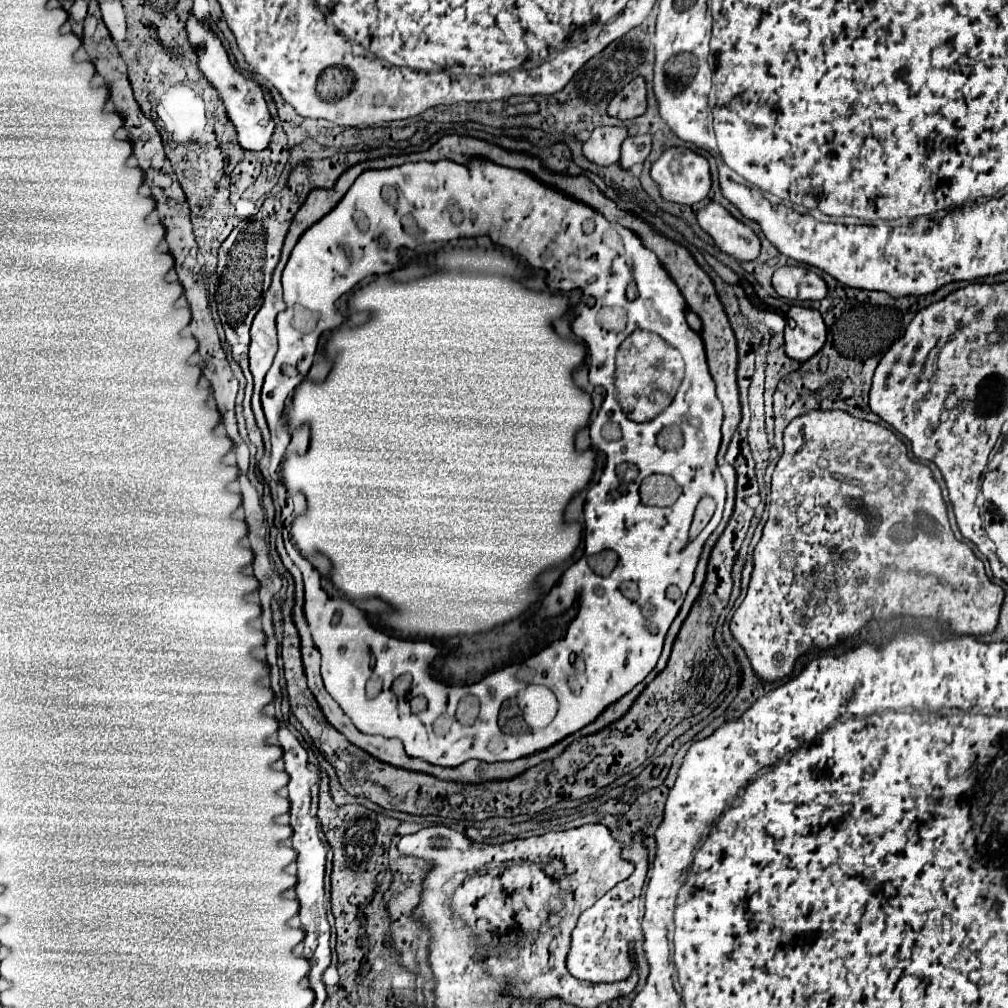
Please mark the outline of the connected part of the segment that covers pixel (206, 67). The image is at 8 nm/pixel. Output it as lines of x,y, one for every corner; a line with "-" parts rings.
194,13
188,15
186,33
188,33
190,47
196,51
196,57
198,57
198,69
208,79
208,83
218,91
218,95
226,107
226,115
238,133
240,147
250,149
250,151
266,149
270,143
272,131
274,131
274,121
272,121
272,115
268,113
268,107
266,107
266,101
262,95
262,87
254,79
246,79
240,73
236,73
220,37
212,29
208,29

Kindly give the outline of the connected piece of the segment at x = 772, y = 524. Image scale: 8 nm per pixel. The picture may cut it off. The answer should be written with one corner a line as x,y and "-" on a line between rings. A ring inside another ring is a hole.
814,409
814,411
808,411
808,413
804,413
804,415
798,415
798,417
796,417
796,419
794,419
794,421
792,421
792,423
790,423
790,425
788,425
788,427
786,427
786,431
784,431
784,453
782,453
782,457
780,457
780,461
778,461
778,463
776,463
776,469
774,469
774,473
772,473
772,487
770,487
770,493
772,493
772,495
770,495
770,517
768,517
768,521
766,521
766,525
764,525
764,531
762,531
762,539
760,539
760,541
758,541
758,545
756,545
756,547
754,547
754,553
752,553
752,557
754,557
754,571
752,571
752,577
750,577
750,583
748,583
748,593
746,593
746,597
744,597
744,601
742,601
742,605
740,605
740,607
738,607
738,609
736,609
736,611
734,611
734,617
732,617
732,621
730,621
730,633
732,633
732,637
734,637
734,639
736,639
736,641
738,641
738,643
740,643
740,647
742,647
742,649
744,649
744,651
746,651
746,655
748,655
748,659
750,659
750,665
752,665
752,669
754,669
754,673
756,673
756,675
758,675
758,677
760,677
760,679
762,679
762,681
778,681
778,680
780,680
780,679
784,679
784,677
786,677
786,676
789,676
789,675
791,675
791,673
792,673
792,671
794,671
794,665
796,665
796,659
798,659
798,657
800,657
800,655
804,655
804,653
808,653
808,651
816,651
816,649
830,649
830,647
836,647
836,645
838,645
838,643
842,643
842,641
844,641
844,639
846,639
846,637
856,637
856,635
858,635
858,633
860,633
860,631
862,631
862,629
864,629
864,627
866,627
866,623
868,623
868,621
872,621
872,619
884,619
884,621
888,621
888,619
894,619
894,617
898,617
898,615
910,615
910,617
918,617
918,619
920,619
920,617
932,617
932,619
936,619
936,621
944,621
944,623
946,623
946,625
948,625
948,633
950,633
950,635
976,635
976,637
980,637
980,635
986,635
986,633
992,633
992,631
994,631
994,629
996,629
996,627
998,627
998,617
1000,617
1000,607
1002,607
1002,601
1004,601
1004,589
1002,589
1002,587
1000,587
1000,585
994,585
994,583
992,583
992,581
990,581
990,579
988,579
988,575
986,575
986,571
984,571
984,563
982,563
982,561
980,561
980,559
978,559
978,557
976,557
976,555
974,555
974,553
972,553
972,549
970,549
970,547
968,547
968,545
964,545
964,543
962,543
962,541
958,541
958,539
956,539
956,537
954,537
954,533
952,533
952,527
950,527
950,521
948,521
948,507
946,507
946,501
944,501
944,499
942,499
942,491
940,491
940,485
938,485
938,483
936,483
936,481
934,481
934,475
932,475
932,471
930,471
930,467
926,467
926,465
924,465
924,463
916,463
916,461
912,461
912,459
910,459
910,457
908,457
908,449
906,449
906,445
904,445
904,443
902,443
902,441
900,441
900,439
898,439
898,437
896,437
896,435
894,435
894,433
892,433
892,431
890,431
890,429
888,429
888,427
884,427
884,425
880,425
880,423
872,423
872,421
862,421
862,419
856,419
856,417
852,417
852,415
850,415
850,413
846,413
846,411
836,411
836,409
834,409
834,411
824,411
824,409
-
846,481
854,481
854,482
856,482
856,483
855,483
855,484
859,484
859,485
860,485
860,490
846,490
-
847,497
851,497
851,498
862,498
862,499
863,499
863,500
864,500
864,505
854,505
854,509
832,509
832,505
839,505
839,506
840,506
840,505
843,505
843,504
846,504
846,505
847,505
847,503
846,503
846,501
845,501
845,499
846,499
846,498
847,498

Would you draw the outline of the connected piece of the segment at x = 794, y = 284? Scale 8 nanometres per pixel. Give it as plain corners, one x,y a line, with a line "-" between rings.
780,267
772,277
772,285
780,297
786,299
824,299
828,285
824,279
804,267

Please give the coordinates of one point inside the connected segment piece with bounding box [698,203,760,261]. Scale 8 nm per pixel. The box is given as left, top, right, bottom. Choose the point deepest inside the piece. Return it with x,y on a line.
732,236

